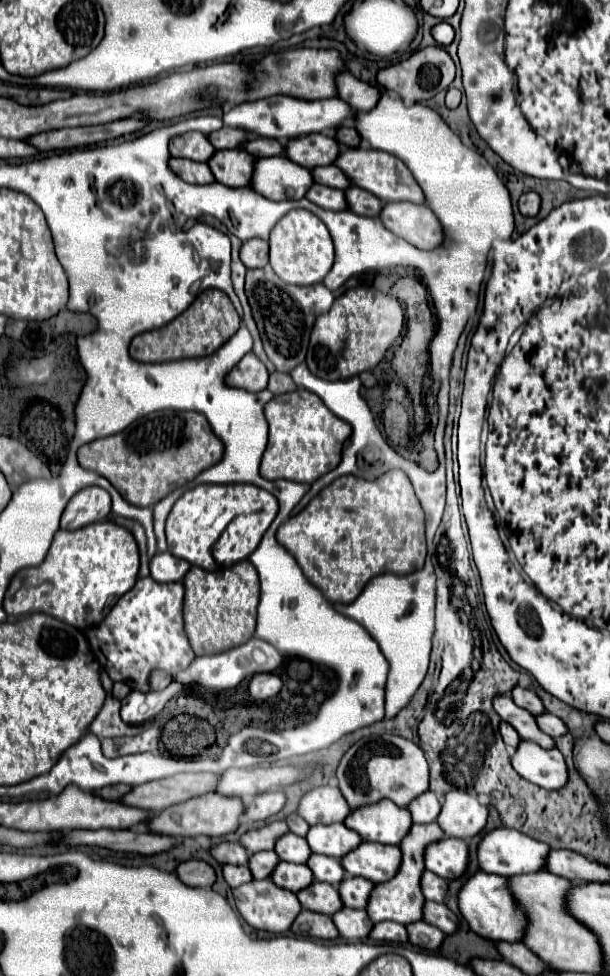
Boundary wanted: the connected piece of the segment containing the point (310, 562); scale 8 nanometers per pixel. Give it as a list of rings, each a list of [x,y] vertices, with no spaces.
[[[399,469],[387,471],[385,475],[373,481],[359,479],[353,475],[335,479],[319,495],[315,495],[301,513],[289,517],[277,529],[277,541],[297,559],[299,567],[303,569],[303,575],[317,589],[321,589],[321,593],[331,603],[353,603],[353,599],[357,599],[357,595],[375,575],[405,575],[421,569],[427,553],[423,509],[419,505],[419,499],[415,497],[409,477]]]

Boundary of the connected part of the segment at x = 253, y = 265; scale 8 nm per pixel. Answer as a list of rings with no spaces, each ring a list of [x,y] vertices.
[[[249,239],[241,245],[241,261],[245,263],[247,269],[257,269],[265,267],[269,261],[269,245],[263,239]]]

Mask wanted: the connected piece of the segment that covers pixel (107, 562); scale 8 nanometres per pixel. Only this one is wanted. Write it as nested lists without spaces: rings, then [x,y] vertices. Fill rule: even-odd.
[[[99,521],[77,531],[59,529],[45,561],[37,567],[21,569],[13,575],[3,609],[7,615],[45,613],[45,597],[51,603],[51,615],[79,629],[101,623],[105,607],[125,595],[137,581],[139,551],[133,535],[111,521]]]

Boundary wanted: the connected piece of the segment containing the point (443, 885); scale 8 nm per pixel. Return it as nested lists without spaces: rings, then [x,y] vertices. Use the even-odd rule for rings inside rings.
[[[423,871],[423,875],[421,875],[421,893],[425,895],[427,901],[443,903],[445,891],[447,891],[447,881],[445,879],[441,879],[439,875],[435,875],[431,871]]]

